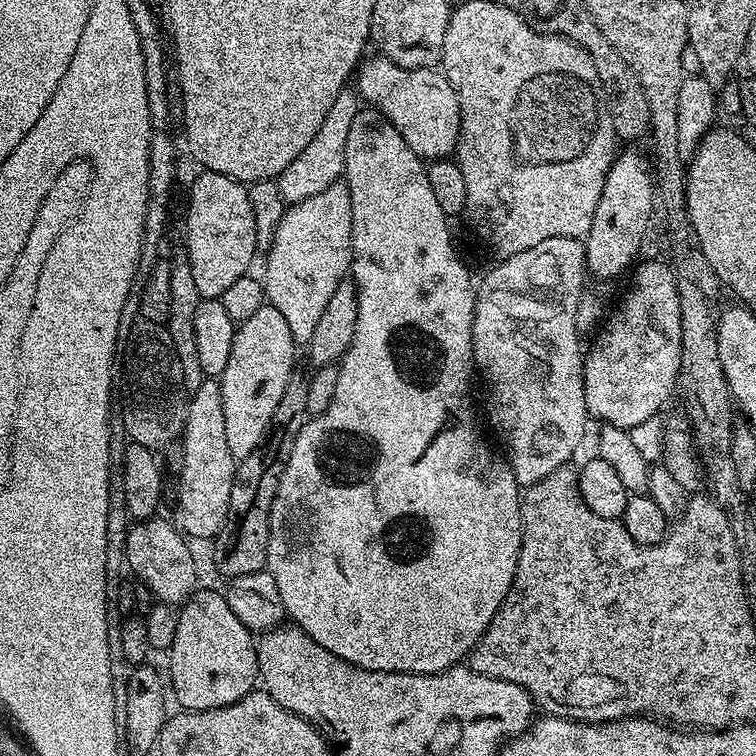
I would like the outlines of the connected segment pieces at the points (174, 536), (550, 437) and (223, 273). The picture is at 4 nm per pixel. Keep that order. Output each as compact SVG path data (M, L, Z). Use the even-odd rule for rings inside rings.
M160 519L141 520L129 527L125 534L124 559L126 568L129 573L130 571L133 572L133 577L137 581L144 583L152 591L159 603L180 606L198 588L198 584L196 584L196 560L192 557L191 546L193 547L193 545L185 539L175 523L167 524L166 521Z
M555 236L546 238L546 242L538 242L538 246L530 246L530 250L522 250L513 256L503 257L484 276L484 281L479 281L476 288L476 309L474 310L474 330L472 331L472 359L475 367L484 375L484 384L488 387L488 420L496 431L498 439L504 443L503 455L512 467L514 478L521 486L534 482L542 482L546 474L554 474L554 470L565 467L568 460L576 452L576 447L584 440L584 427L590 424L586 398L584 397L584 358L585 353L580 352L581 333L576 331L576 315L580 298L585 291L585 241L574 236Z
M209 172L199 173L201 176L192 184L188 192L188 245L186 251L193 271L198 294L205 300L214 300L220 297L238 278L249 275L252 259L258 254L255 240L254 211L248 197L249 189L239 180L230 178L226 174Z

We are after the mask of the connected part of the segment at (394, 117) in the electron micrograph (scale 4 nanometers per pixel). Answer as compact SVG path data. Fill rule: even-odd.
M383 54L367 60L359 65L354 76L359 99L384 115L421 160L431 162L451 157L460 137L460 103L447 75L436 68L398 66Z

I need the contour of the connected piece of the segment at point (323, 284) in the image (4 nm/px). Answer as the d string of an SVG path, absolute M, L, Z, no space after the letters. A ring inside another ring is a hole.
M337 182L320 194L306 198L297 204L289 204L278 222L272 244L266 249L268 265L264 268L262 283L267 303L274 306L289 323L292 340L304 346L313 337L314 329L326 310L326 302L334 298L334 290L349 275L352 267L352 215L350 214L350 190L347 183Z

